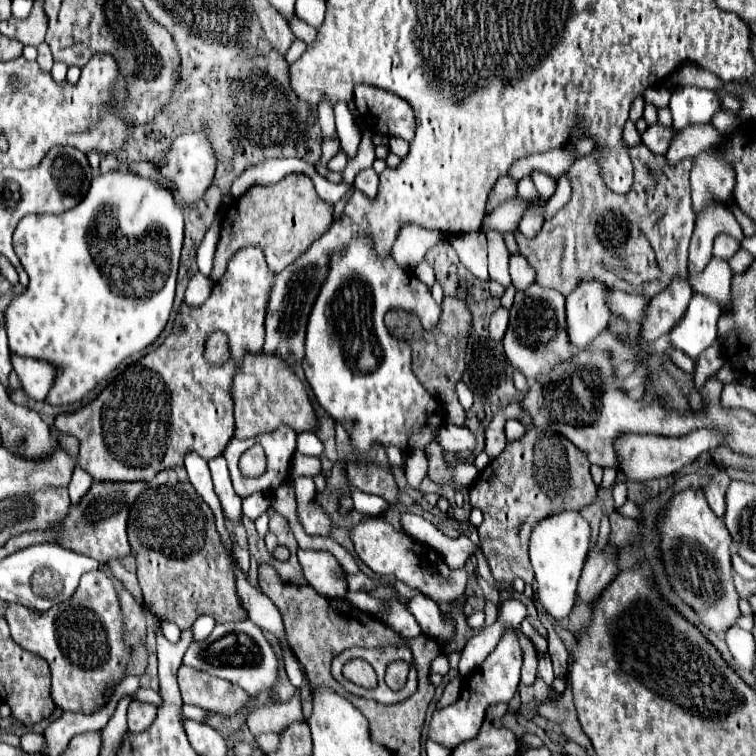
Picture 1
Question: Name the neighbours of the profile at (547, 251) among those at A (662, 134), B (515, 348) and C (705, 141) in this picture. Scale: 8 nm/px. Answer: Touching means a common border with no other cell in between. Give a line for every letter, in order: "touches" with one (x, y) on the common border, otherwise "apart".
A: touches (650, 151)
B: touches (551, 288)
C: touches (677, 162)

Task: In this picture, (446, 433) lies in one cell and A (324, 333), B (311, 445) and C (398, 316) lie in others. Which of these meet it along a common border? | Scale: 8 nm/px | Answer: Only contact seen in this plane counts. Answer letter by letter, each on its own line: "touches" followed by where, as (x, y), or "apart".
A: touches (435, 439)
B: apart
C: touches (453, 422)

